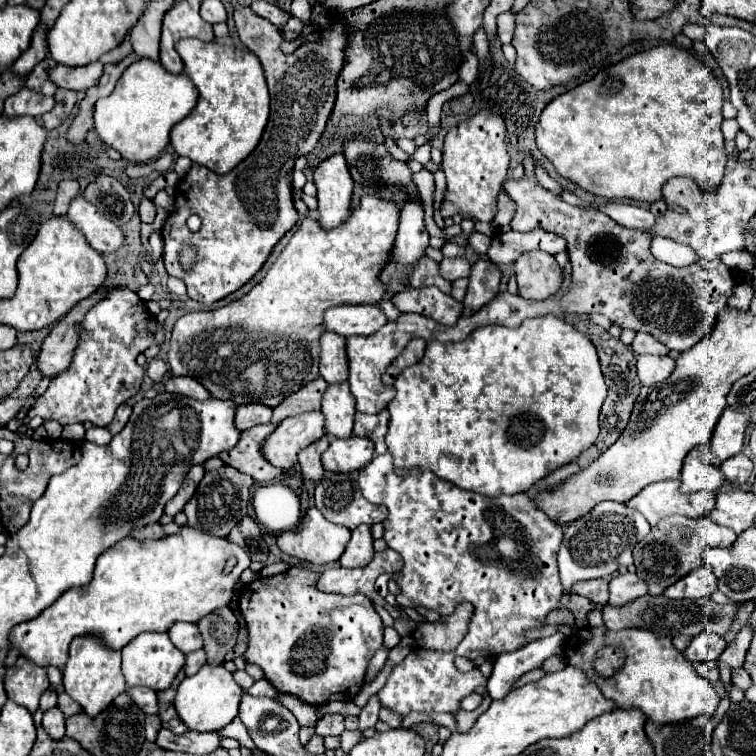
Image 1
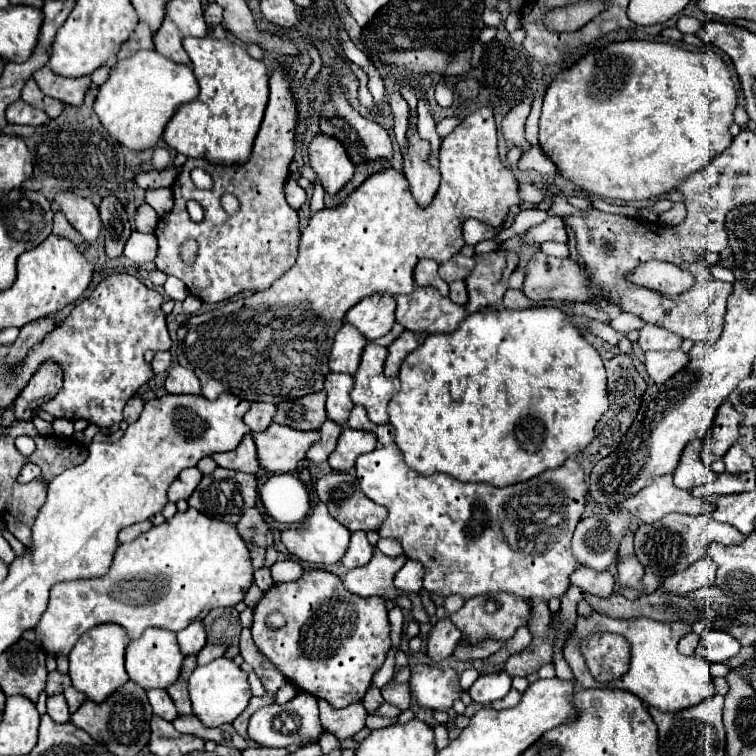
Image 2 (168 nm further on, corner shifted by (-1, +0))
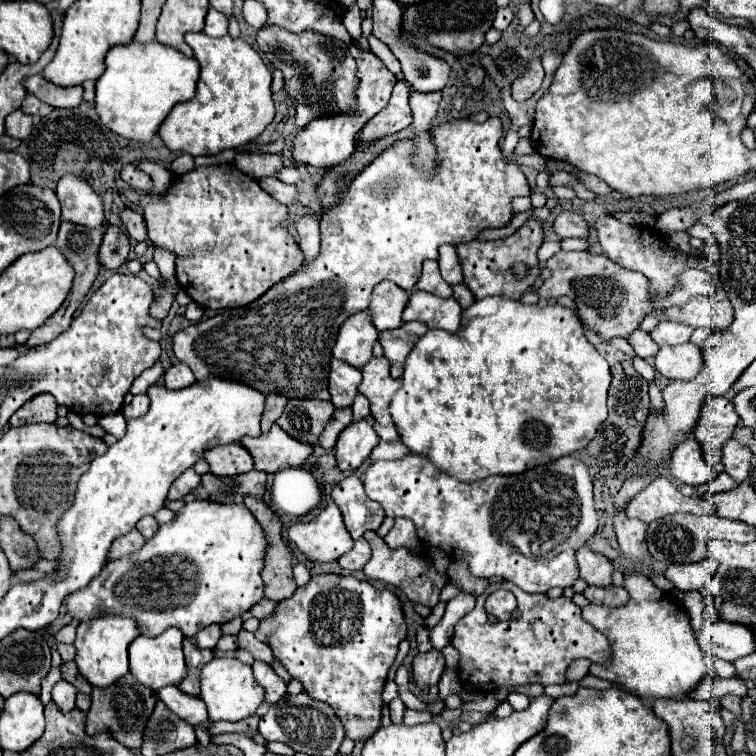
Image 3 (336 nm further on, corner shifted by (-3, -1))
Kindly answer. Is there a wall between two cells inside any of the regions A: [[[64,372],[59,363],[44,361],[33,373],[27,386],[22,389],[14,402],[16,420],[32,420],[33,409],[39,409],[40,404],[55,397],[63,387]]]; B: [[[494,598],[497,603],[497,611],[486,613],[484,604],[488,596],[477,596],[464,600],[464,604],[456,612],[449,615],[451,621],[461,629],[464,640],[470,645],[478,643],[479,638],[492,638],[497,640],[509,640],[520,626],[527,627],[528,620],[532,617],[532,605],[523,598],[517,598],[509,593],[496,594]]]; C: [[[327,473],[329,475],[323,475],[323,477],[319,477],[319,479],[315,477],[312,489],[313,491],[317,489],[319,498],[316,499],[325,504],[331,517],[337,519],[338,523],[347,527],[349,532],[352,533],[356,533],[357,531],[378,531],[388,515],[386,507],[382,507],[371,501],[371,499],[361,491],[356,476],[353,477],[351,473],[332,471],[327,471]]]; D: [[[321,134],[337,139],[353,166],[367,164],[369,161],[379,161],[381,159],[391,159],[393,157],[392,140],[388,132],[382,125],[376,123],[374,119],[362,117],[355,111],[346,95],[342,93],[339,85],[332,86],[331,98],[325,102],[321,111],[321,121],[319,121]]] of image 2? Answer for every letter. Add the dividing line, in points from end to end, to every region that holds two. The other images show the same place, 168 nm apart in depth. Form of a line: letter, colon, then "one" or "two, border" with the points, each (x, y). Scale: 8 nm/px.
A: one
B: one
C: one
D: one

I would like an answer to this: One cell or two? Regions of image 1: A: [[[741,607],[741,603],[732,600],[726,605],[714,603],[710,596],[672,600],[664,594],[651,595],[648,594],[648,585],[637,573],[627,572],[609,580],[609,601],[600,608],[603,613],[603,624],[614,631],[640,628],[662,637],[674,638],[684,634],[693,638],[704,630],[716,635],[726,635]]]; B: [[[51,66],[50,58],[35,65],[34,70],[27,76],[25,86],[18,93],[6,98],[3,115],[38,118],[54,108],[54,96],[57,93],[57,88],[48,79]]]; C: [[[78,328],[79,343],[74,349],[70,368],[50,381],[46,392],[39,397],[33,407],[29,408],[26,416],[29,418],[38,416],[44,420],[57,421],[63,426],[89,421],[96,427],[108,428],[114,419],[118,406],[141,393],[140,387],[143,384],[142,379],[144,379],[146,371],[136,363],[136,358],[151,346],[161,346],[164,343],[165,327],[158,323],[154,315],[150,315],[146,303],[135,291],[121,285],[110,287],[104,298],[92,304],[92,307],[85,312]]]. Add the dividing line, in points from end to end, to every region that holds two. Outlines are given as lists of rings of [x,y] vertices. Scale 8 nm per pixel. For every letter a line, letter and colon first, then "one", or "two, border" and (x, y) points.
A: two, border (647, 594), (624, 604), (615, 605), (607, 603)
B: two, border (24, 86), (36, 92), (53, 96)
C: one

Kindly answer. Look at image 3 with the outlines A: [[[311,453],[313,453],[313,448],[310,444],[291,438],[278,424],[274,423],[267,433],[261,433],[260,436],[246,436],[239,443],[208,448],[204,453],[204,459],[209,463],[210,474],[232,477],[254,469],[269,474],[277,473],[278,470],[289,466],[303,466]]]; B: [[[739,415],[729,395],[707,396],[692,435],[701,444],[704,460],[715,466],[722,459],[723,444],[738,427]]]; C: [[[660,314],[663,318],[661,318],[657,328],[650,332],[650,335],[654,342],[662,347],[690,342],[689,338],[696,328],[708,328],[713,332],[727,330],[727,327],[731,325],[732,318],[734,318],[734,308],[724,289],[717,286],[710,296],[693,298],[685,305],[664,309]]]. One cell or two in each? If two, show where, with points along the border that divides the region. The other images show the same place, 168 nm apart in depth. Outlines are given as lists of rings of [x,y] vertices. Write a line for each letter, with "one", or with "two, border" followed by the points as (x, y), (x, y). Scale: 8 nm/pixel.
A: two, border (237, 443), (252, 457), (254, 468)
B: one
C: two, border (663, 318), (687, 323), (693, 329)

